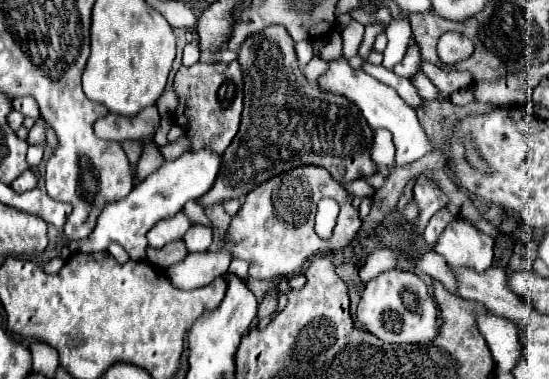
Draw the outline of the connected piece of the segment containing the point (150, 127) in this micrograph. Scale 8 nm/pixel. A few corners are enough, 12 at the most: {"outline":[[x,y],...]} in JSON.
{"outline":[[152,105],[136,117],[108,113],[94,123],[100,139],[140,141],[160,121]]}

